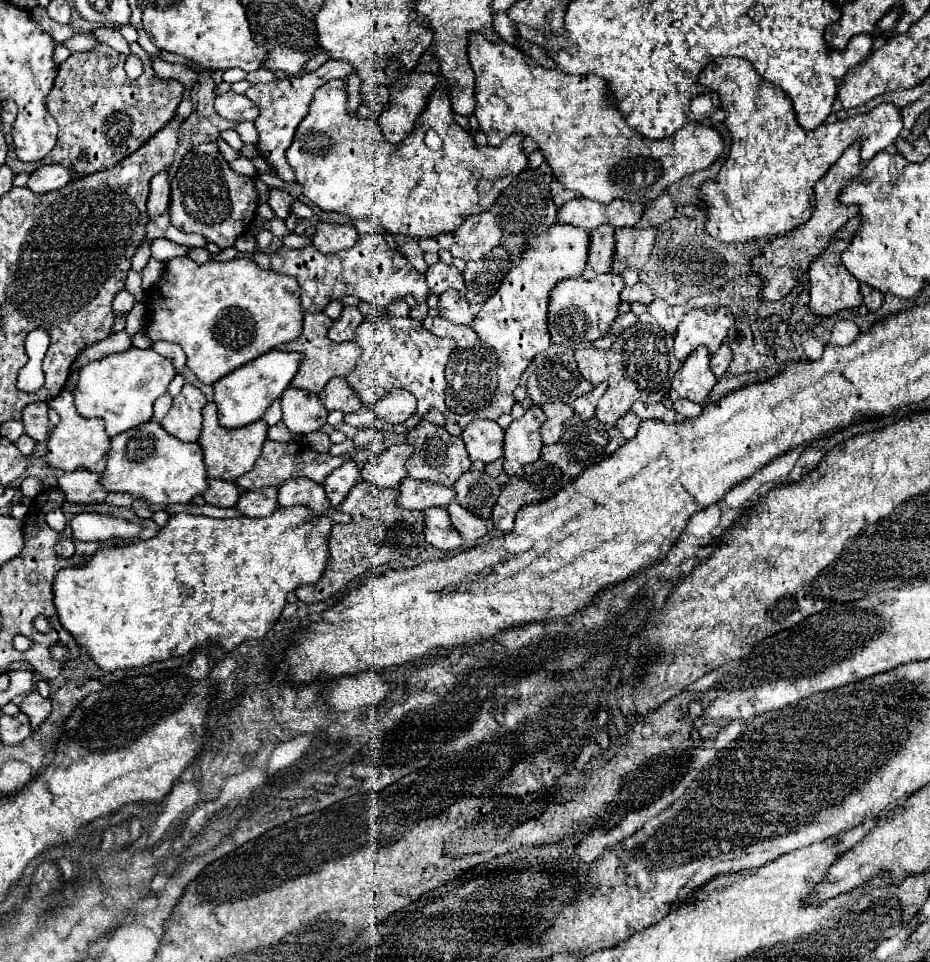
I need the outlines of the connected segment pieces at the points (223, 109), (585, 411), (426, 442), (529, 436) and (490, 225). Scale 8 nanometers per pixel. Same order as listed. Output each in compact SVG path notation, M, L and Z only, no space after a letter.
M233 90L219 94L215 98L215 110L219 112L219 116L235 120L235 122L255 120L259 114L259 108L255 106L255 102L251 102L245 94L237 94Z
M597 386L595 390L591 390L589 394L583 394L579 396L575 402L573 402L573 408L575 408L575 420L589 420L593 418L595 414L595 406L597 406L597 400L603 396L603 390L599 390L601 386Z
M421 420L409 434L407 434L407 442L415 446L415 452L411 454L411 458L407 460L407 472L411 478L419 478L419 480L429 480L435 484L443 484L443 486L453 486L455 478L459 478L463 472L469 470L471 460L467 458L467 450L463 446L463 438L459 436L451 436L445 428Z
M531 406L519 420L513 420L505 430L505 456L503 467L507 474L523 474L523 466L539 460L543 440L541 424L545 414L539 406Z
M489 210L481 214L473 214L455 230L455 242L451 246L451 254L455 258L463 258L465 262L469 260L479 260L483 254L499 246L503 230L499 226L497 216L493 216Z

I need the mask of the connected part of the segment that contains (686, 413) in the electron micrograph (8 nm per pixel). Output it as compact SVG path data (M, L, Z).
M679 398L679 400L673 402L673 410L681 418L693 418L693 416L699 416L701 414L701 404L691 402L691 400L685 400L685 398Z

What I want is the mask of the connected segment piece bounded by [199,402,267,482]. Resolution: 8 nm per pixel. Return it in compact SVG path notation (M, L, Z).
M207 402L207 406L203 408L203 430L199 436L199 444L205 450L205 466L207 466L207 472L211 478L223 478L223 480L233 482L241 474L249 472L251 466L255 464L255 460L259 458L261 444L265 442L265 438L267 438L267 422L265 420L259 420L245 428L227 430L217 420L215 402Z

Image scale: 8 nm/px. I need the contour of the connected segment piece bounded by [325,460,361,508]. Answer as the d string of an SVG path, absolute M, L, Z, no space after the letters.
M347 460L343 462L343 466L339 466L337 470L333 470L327 480L325 480L325 490L327 490L327 496L331 500L331 506L339 506L345 496L349 494L349 490L359 482L359 464L353 462L353 460Z

